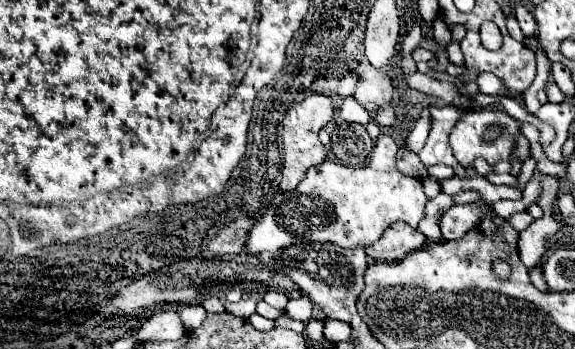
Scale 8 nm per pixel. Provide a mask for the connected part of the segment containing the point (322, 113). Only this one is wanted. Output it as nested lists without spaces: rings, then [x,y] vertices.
[[[314,94],[305,97],[305,100],[291,107],[291,111],[285,113],[283,117],[283,155],[285,155],[285,163],[283,163],[283,179],[281,179],[281,189],[289,187],[289,185],[299,185],[307,173],[309,167],[319,165],[325,161],[327,151],[321,145],[317,133],[329,123],[329,115],[335,115],[335,103],[333,99],[325,97],[325,95]]]

